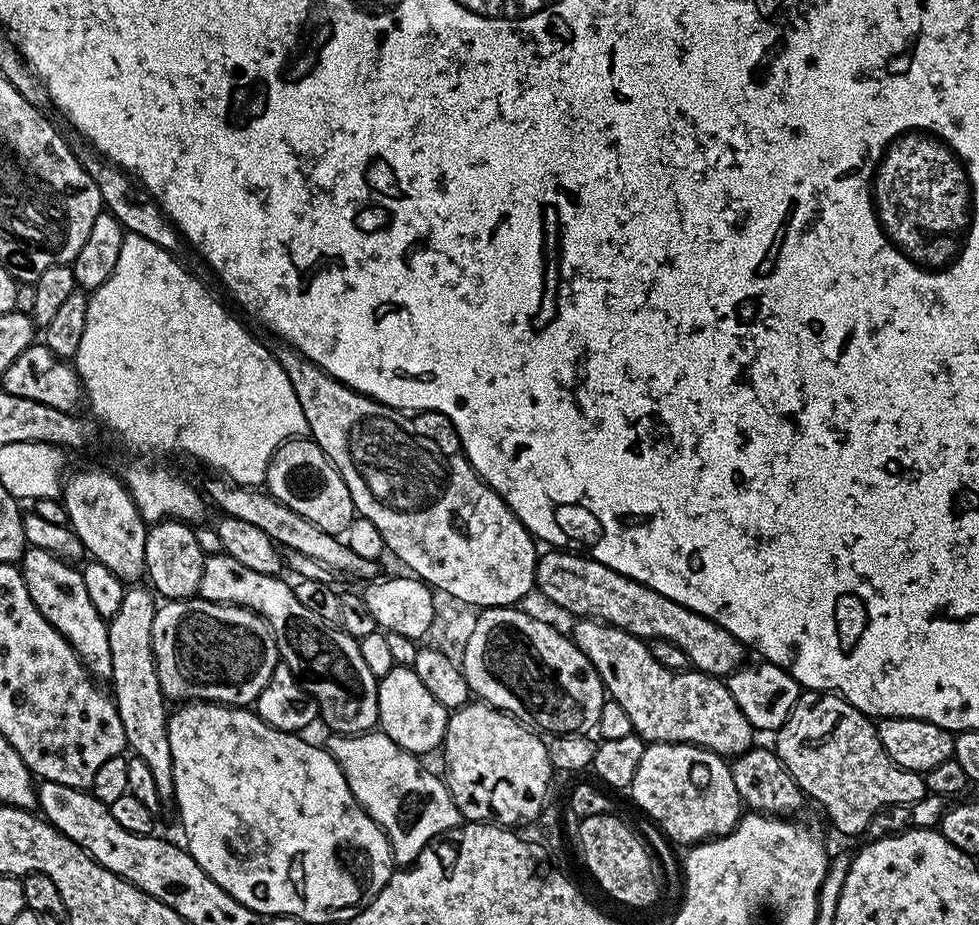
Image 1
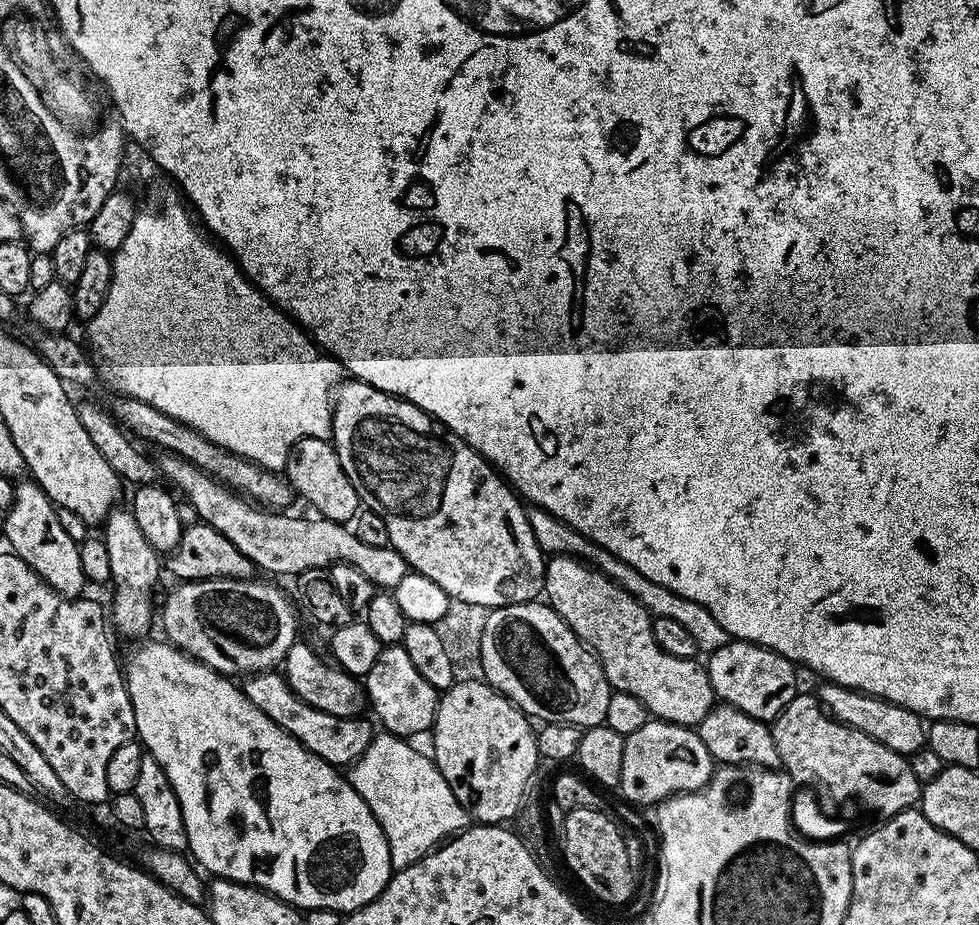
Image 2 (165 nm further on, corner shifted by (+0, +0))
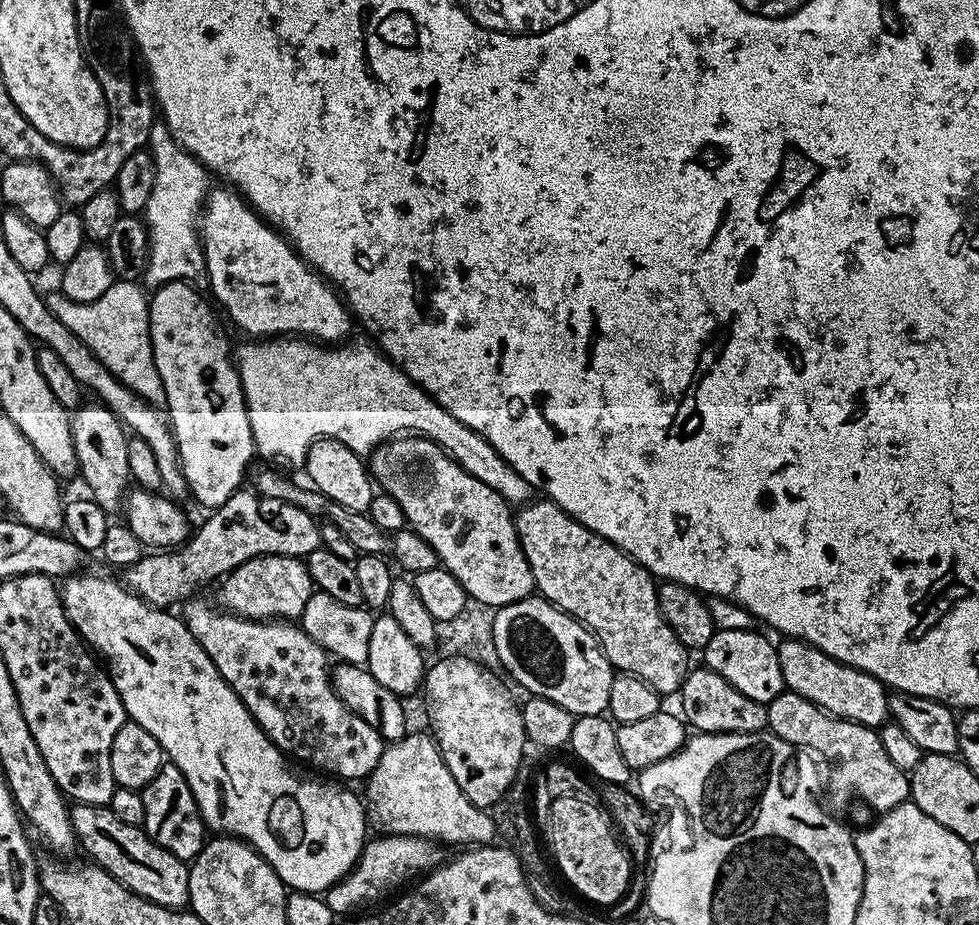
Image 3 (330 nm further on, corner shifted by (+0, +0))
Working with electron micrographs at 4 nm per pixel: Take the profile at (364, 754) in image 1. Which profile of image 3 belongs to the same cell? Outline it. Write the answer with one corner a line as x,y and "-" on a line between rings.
412,730
400,740
391,741
385,747
382,758
378,758
376,769
366,777
366,785
368,784
366,816
371,827
377,828
375,831
385,836
421,836
423,840
439,842
441,845
491,845
497,839
493,813
474,806
474,802
470,802
470,798
462,794
462,786
454,782
454,774
450,774
450,770
444,764
440,747
435,739
427,731
425,732

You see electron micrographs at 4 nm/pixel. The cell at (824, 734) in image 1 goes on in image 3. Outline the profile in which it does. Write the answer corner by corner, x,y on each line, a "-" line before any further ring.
785,691
767,706
768,728
778,738
790,742
795,748
821,752
840,767
840,784
849,788
860,800
865,800
876,814
894,810
910,796
909,773
898,770
886,754
877,729
867,728
849,720
838,720
822,711
814,702
798,694

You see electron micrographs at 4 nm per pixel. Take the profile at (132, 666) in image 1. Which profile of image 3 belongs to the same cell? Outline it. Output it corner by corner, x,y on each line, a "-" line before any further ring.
99,402
91,403
85,403
83,406
75,409
70,416
78,476
79,479
84,479
84,484
88,487
87,495
90,499
98,502
98,506
102,506
104,512
115,514
115,512
119,513
123,509
125,499
130,491
130,481
132,480
130,458
128,457
128,441
130,436
124,425
120,423
120,418
111,410
105,408

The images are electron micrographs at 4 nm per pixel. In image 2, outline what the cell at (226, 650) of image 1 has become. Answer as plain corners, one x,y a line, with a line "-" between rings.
256,579
177,583
164,604
167,643
229,678
244,678
283,665
284,655
298,640
297,609
289,593
287,596
278,585

